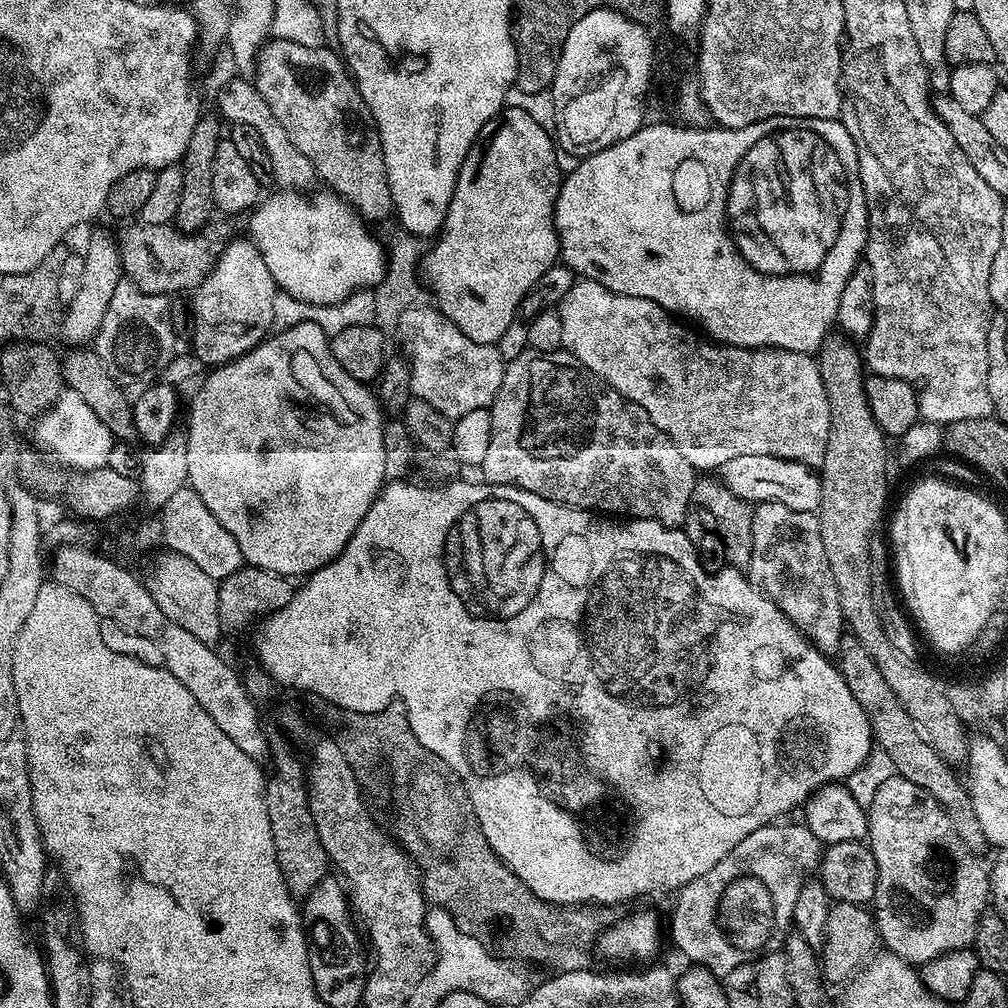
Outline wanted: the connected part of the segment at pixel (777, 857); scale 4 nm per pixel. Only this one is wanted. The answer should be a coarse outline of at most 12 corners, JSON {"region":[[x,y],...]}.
{"region":[[746,834],[679,889],[672,940],[727,978],[787,940],[822,845]]}

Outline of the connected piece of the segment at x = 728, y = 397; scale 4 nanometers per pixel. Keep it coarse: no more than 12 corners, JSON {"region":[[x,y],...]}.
{"region":[[577,279],[562,345],[692,468],[813,470],[830,406],[809,353],[695,336]]}

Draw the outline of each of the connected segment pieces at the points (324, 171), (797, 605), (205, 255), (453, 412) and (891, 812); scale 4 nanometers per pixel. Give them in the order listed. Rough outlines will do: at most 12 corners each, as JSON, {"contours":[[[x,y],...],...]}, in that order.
{"contours":[[[269,39],[255,86],[365,221],[394,209],[376,123],[329,48]],[[752,509],[746,575],[825,654],[846,635],[816,512]],[[132,223],[120,266],[155,296],[195,290],[230,236]],[[434,306],[402,312],[409,389],[455,420],[491,407],[505,361]],[[934,797],[867,805],[874,919],[923,966],[972,943],[990,872]]]}

